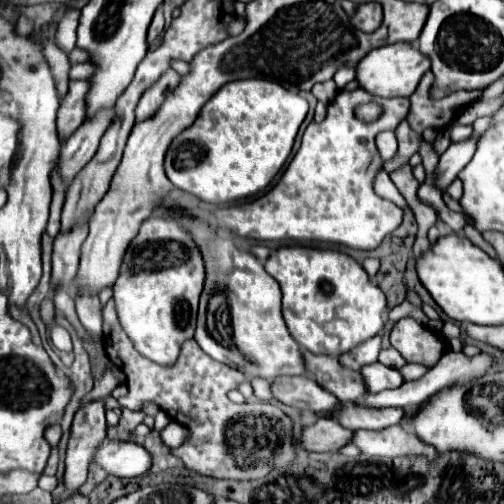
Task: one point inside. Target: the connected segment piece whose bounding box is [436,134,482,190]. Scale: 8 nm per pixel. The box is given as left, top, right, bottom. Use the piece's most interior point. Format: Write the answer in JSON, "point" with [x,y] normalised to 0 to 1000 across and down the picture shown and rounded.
{"point":[911,306]}

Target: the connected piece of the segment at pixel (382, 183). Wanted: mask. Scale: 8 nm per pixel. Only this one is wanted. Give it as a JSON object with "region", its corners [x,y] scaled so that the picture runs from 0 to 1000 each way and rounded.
{"region":[[[758,337],[750,349],[746,349],[742,377],[746,377],[746,385],[750,385],[750,389],[758,389],[758,393],[766,393],[766,397],[782,401],[782,405],[786,405],[786,409],[794,409],[798,417],[802,417],[802,413],[810,413],[806,397],[794,389],[790,373],[782,369],[782,361],[774,357],[774,349],[770,349],[762,337]]]}

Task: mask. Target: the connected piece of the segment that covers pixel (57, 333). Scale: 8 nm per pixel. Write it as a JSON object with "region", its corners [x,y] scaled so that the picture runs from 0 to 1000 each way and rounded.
{"region":[[[103,647],[103,679],[111,690],[127,694],[127,698],[143,698],[143,675],[139,675],[139,663],[123,651],[123,647]]]}

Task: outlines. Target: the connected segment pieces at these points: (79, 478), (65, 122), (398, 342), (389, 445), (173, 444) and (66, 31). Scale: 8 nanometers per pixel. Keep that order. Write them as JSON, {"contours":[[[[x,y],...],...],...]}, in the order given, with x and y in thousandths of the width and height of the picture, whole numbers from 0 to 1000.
{"contours":[[[[179,798],[163,806],[143,837],[139,869],[131,885],[131,929],[127,929],[127,964],[139,980],[155,980],[155,968],[171,956],[175,925],[183,913],[183,897],[190,881],[210,865],[210,829],[206,829],[206,802]]],[[[143,159],[139,179],[115,222],[115,270],[135,274],[171,234],[171,187],[179,179],[179,159]]],[[[813,627],[782,643],[774,679],[810,718],[829,718],[841,726],[861,726],[889,690],[881,671],[869,671],[853,651],[829,643]]],[[[798,845],[786,849],[762,849],[754,857],[738,853],[706,853],[698,881],[710,885],[718,901],[738,905],[806,905],[806,901],[841,901],[849,913],[861,913],[869,897],[841,881],[821,857],[802,853]]],[[[337,837],[317,861],[321,861],[325,881],[337,889],[353,889],[357,881],[365,881],[373,873],[373,849],[365,849],[361,841],[349,841],[349,837]]],[[[143,16],[143,20],[135,20],[127,28],[127,36],[115,48],[111,79],[115,79],[115,91],[127,103],[139,103],[151,91],[151,48],[155,48],[155,32],[159,32],[159,20]]]]}

